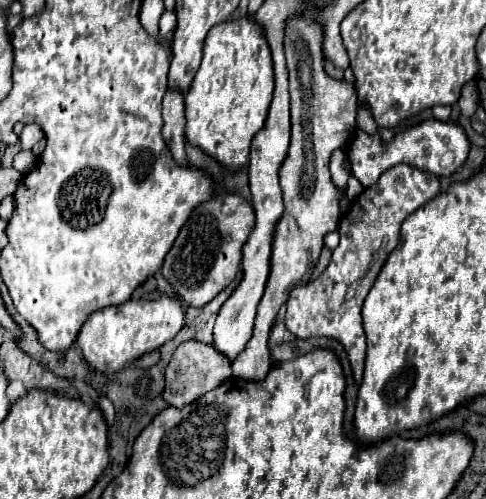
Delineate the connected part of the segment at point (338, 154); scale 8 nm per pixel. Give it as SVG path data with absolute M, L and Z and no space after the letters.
M342 149L335 150L329 161L329 171L332 183L344 193L346 189L346 179L350 175L350 165L348 165L348 157Z

